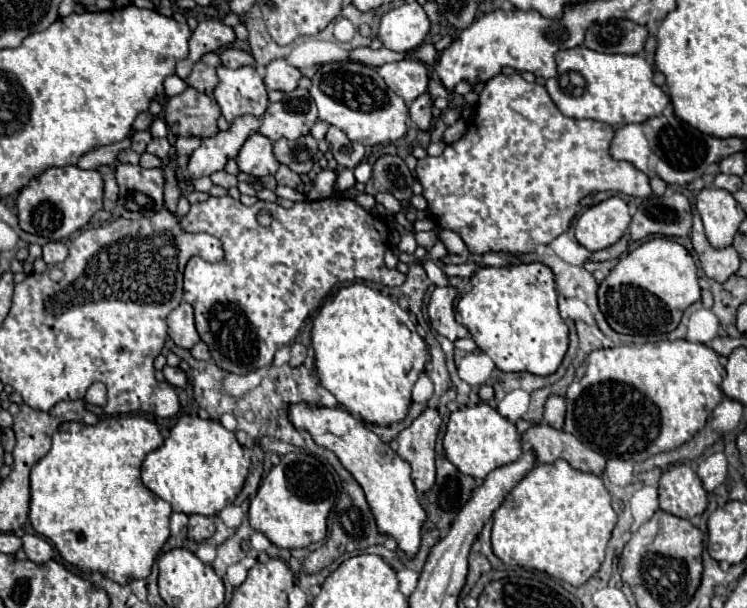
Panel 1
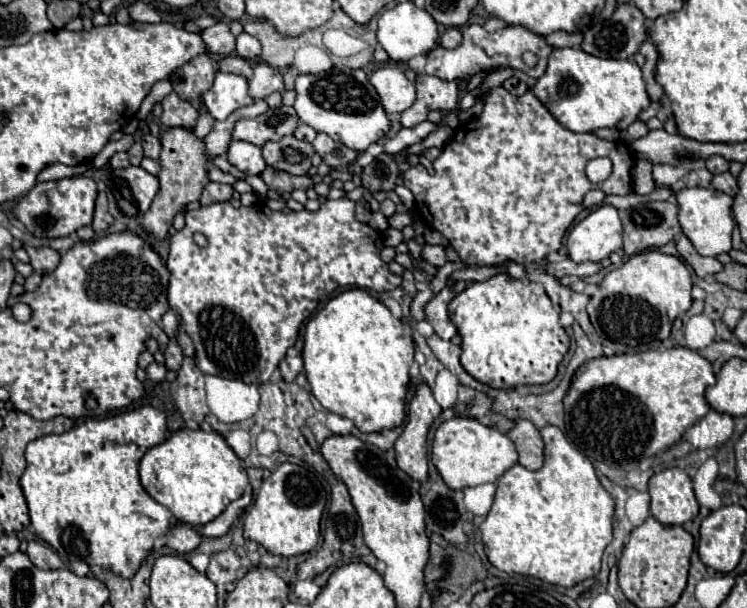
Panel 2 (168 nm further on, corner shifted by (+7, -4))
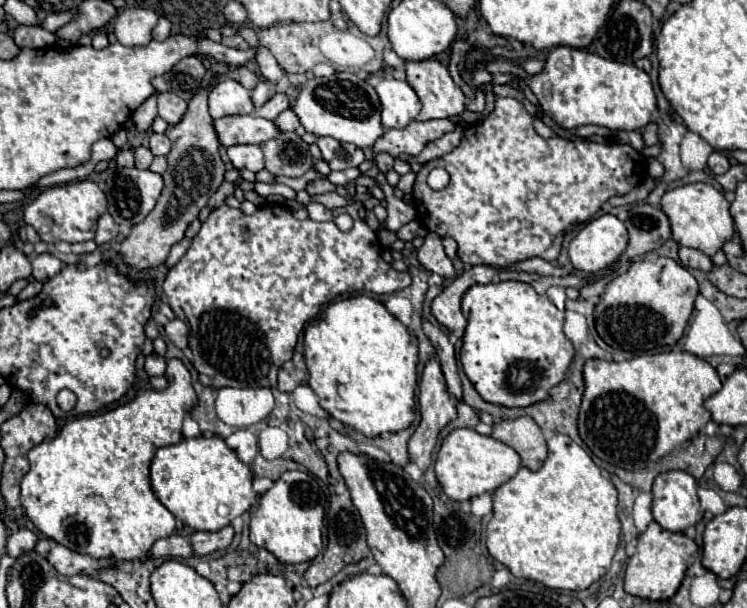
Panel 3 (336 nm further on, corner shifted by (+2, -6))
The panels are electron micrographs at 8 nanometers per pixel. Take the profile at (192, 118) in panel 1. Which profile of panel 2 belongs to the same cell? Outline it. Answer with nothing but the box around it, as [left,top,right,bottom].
[161,93,199,127]

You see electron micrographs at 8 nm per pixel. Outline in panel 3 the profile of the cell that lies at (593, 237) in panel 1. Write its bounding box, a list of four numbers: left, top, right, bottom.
[568,215,628,273]

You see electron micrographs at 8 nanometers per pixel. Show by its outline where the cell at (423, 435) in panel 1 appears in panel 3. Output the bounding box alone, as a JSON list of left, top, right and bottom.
[408,357,457,473]

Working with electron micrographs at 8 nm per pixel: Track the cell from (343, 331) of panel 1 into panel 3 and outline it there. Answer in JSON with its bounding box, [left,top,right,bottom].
[304,295,418,437]

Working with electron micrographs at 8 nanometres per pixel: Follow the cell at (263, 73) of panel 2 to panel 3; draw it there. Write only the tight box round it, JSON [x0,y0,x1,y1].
[252,79,276,109]

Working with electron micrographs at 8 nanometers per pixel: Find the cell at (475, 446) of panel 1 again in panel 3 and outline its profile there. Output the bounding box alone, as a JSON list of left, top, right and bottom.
[434,429,520,501]

